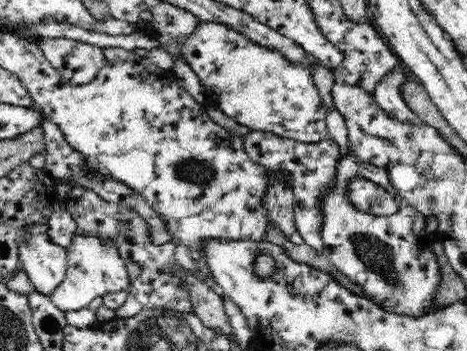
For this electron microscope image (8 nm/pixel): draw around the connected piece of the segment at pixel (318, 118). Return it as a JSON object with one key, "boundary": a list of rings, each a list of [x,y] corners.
{"boundary":[[[199,23],[197,29],[184,40],[177,41],[180,55],[200,79],[208,103],[213,103],[227,117],[231,117],[254,132],[271,132],[282,138],[300,143],[319,143],[331,139],[326,126],[326,111],[318,87],[314,84],[309,67],[299,62],[291,62],[281,52],[249,40],[244,33],[230,29],[228,25]]]}

